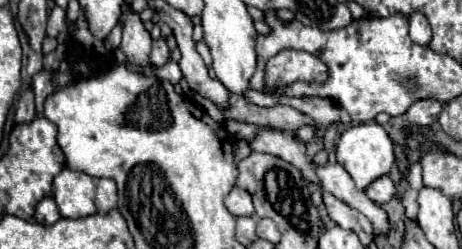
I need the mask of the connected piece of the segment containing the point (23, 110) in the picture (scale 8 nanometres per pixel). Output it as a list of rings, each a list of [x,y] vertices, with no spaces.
[[[26,87],[26,91],[20,93],[20,99],[16,103],[16,121],[18,123],[28,123],[36,115],[34,111],[34,93],[32,87]]]

